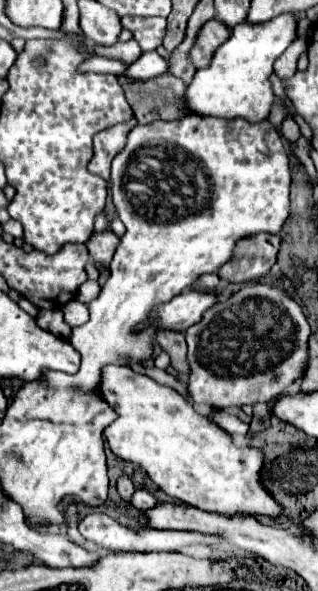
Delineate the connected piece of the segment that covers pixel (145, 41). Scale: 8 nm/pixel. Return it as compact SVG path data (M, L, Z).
M124 16L122 28L132 32L132 38L140 44L142 52L156 50L162 44L162 36L166 32L166 18L134 18Z

